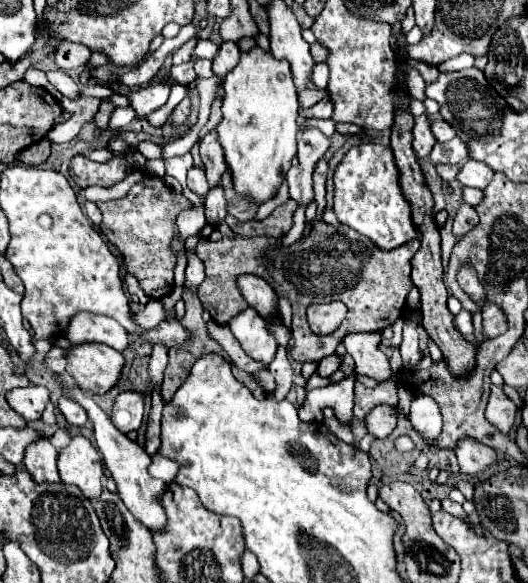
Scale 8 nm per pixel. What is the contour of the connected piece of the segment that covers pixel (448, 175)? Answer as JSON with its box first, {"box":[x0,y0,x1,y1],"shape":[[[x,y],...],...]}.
{"box":[436,164,460,182],"shape":[[[448,164],[436,166],[436,170],[438,170],[438,174],[440,174],[440,178],[442,178],[444,182],[452,182],[452,180],[456,180],[456,176],[458,176],[458,172],[460,172],[458,166],[448,166]]]}

